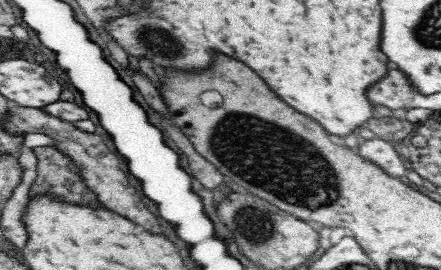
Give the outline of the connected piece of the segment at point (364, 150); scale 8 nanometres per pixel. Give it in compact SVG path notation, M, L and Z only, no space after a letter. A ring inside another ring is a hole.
M370 139L370 141L360 141L358 153L362 159L376 163L386 171L390 177L404 177L404 163L400 161L400 155L394 151L394 147L382 139Z

